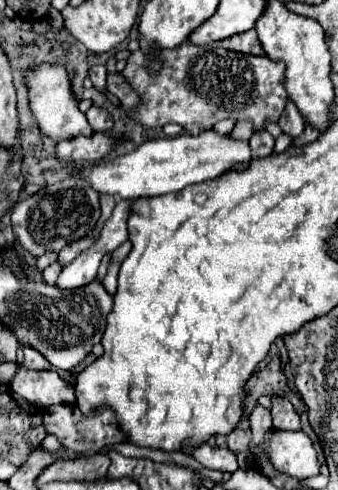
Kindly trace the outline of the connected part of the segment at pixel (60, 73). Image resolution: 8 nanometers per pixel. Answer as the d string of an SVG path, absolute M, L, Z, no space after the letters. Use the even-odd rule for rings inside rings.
M38 65L26 71L26 85L30 89L30 109L40 123L42 133L52 137L54 141L70 139L76 135L92 135L85 114L78 109L79 101L74 99L68 83L68 75L64 67L58 65ZM64 107L64 109L62 109ZM82 117L82 119L80 119Z

